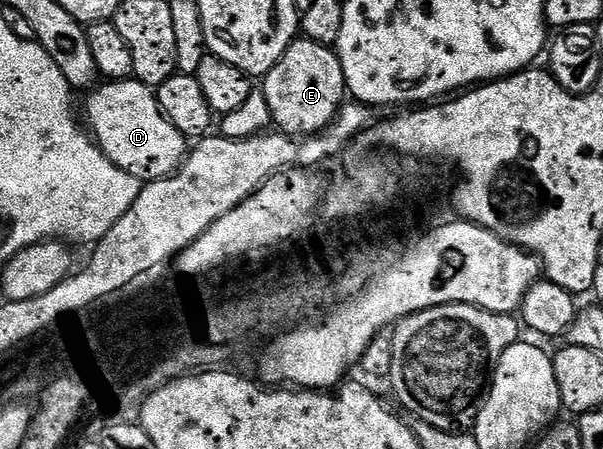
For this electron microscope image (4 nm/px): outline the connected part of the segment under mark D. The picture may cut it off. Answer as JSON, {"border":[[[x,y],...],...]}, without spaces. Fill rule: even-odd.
{"border":[[[107,80],[96,85],[86,98],[86,125],[105,156],[113,160],[117,168],[129,172],[140,183],[155,184],[155,181],[172,177],[183,165],[189,154],[189,140],[163,115],[152,87],[134,80]]]}

